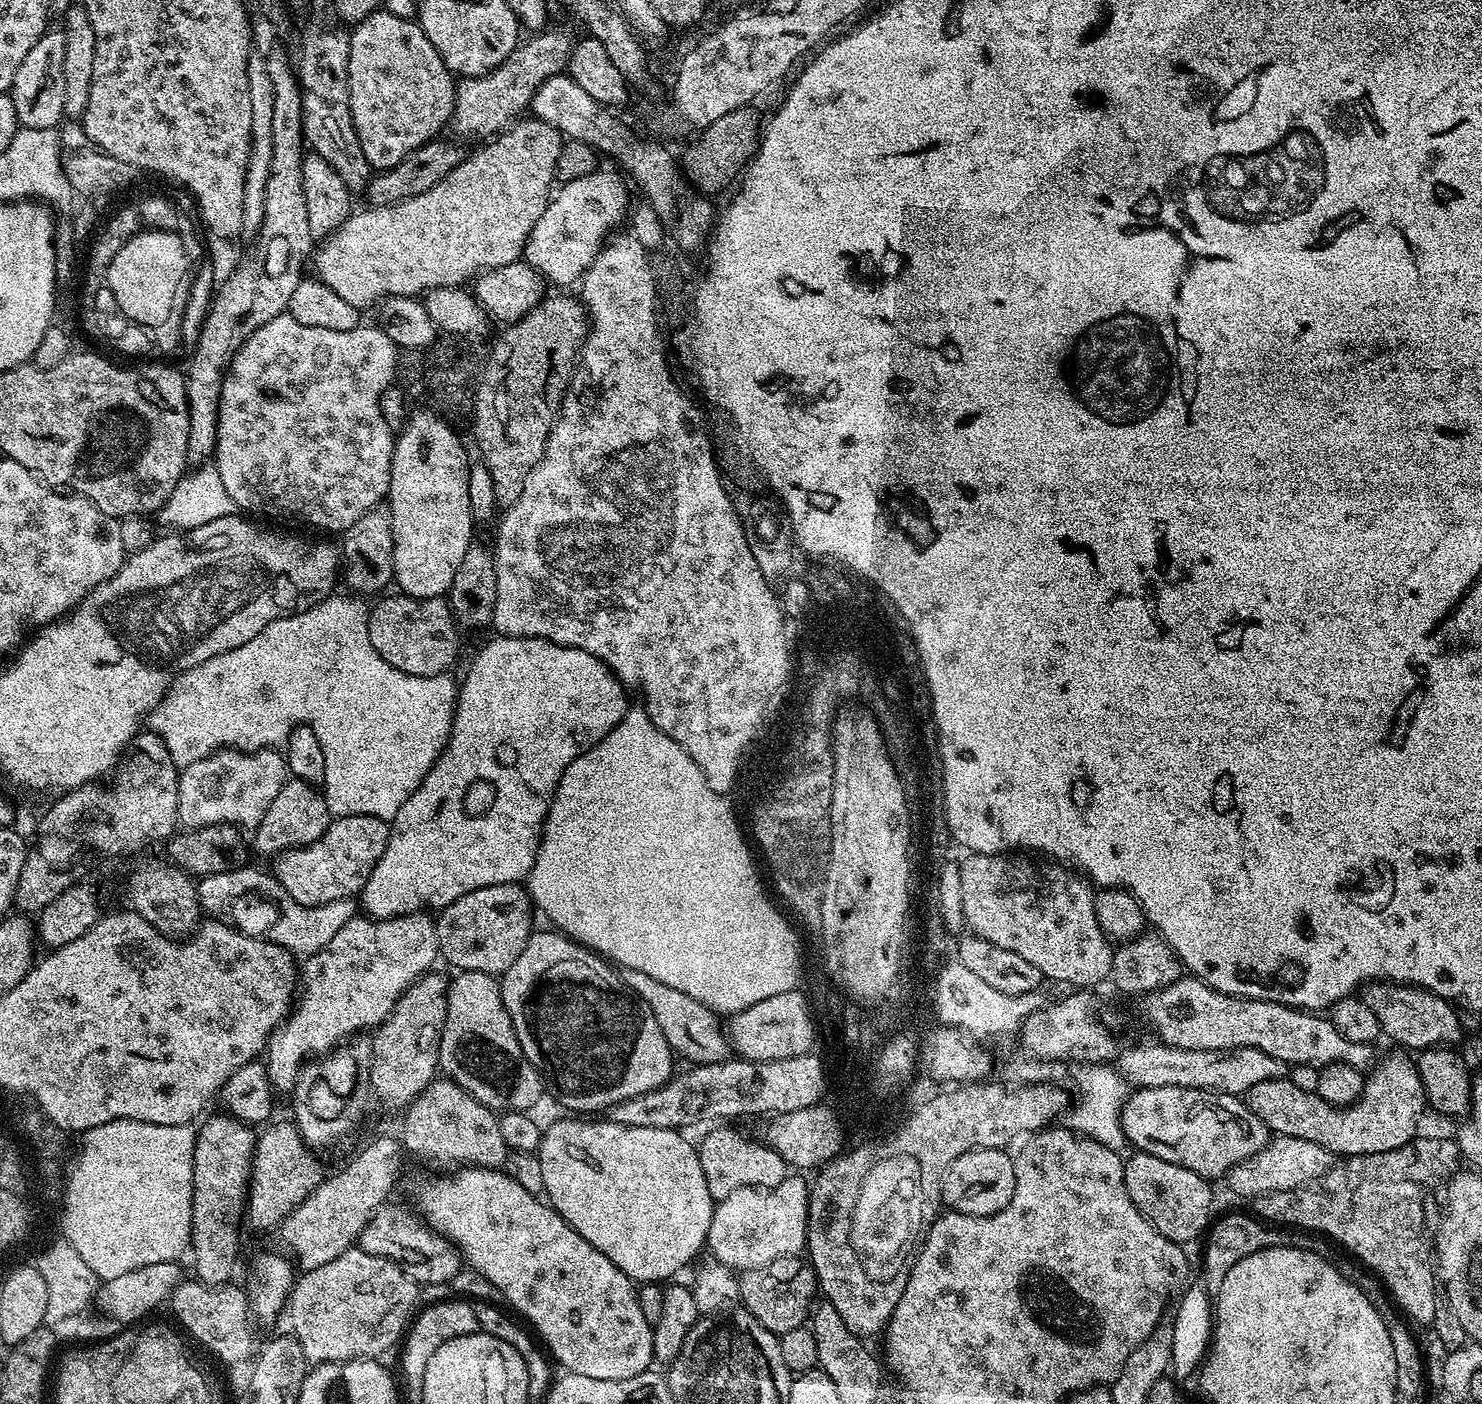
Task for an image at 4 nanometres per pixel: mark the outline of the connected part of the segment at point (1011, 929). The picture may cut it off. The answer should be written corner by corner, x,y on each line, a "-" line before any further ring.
979,854
969,855
968,861
960,864
961,888
962,888
962,910
967,927
977,936
984,940
994,942
994,946
1002,946
1006,950
1014,950
1014,954
1022,954
1026,962
1034,962
1038,970
1049,980
1061,980
1064,984
1073,984
1071,987
1076,990
1088,990
1091,984
1100,984
1109,979
1112,974
1112,953
1114,951
1113,941
1098,926
1098,914
1096,913
1096,892
1093,885
1079,871
1065,866
1060,862
1044,862
1048,864
1035,864
1032,860
1019,860
1016,854
1001,854
999,856
982,856

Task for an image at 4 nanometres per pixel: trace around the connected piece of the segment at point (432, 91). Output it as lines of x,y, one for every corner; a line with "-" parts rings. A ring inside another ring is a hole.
377,10
351,29
348,41
348,89
350,110
358,130
358,142
366,154
366,162
374,170
398,166
423,144
437,139
451,121
456,105
456,84
453,73
442,62
438,50
426,38
415,19
395,16
386,10

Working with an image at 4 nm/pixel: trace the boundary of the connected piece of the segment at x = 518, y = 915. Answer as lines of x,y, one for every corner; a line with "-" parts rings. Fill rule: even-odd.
523,883
495,884
494,886
482,886
478,890
470,890
470,894
462,894
453,904
448,904
435,917
438,930
438,946
440,956
448,959
453,964
453,969
465,972
485,972
491,976
499,977
510,966
514,966
518,954
526,950
526,942
532,936
532,912
534,905
528,889

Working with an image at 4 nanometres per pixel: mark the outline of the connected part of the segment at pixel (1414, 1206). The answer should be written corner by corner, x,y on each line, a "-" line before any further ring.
1417,1135
1406,1146
1398,1146
1398,1150
1341,1159
1314,1182
1294,1190
1278,1190
1274,1194
1257,1196
1251,1201
1250,1208
1259,1219
1269,1224
1291,1226
1296,1230
1309,1228
1312,1232
1321,1232
1337,1240
1346,1251
1353,1252
1368,1267
1365,1269
1379,1277
1394,1297
1395,1303
1413,1321
1416,1319
1418,1323
1428,1326
1438,1307
1438,1272
1434,1267
1433,1241
1429,1233
1428,1236
1424,1233
1424,1188
1432,1188
1440,1183
1443,1185
1451,1180
1461,1167
1462,1157
1459,1143
1455,1139
1439,1140
1436,1136
1424,1135

